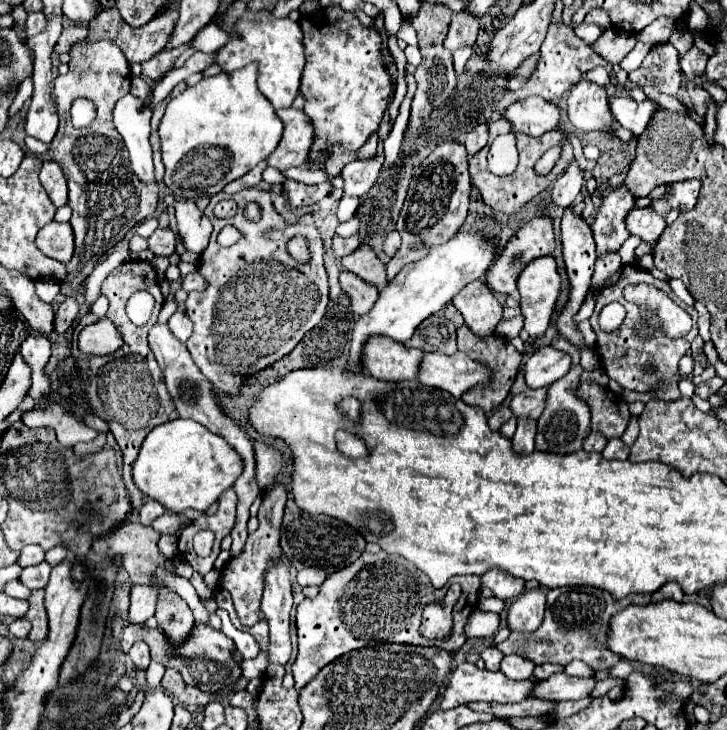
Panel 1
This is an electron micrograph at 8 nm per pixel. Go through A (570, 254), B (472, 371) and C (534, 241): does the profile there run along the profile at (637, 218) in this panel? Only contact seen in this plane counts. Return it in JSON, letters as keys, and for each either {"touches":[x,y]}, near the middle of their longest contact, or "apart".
{"A":"apart","B":"apart","C":"apart"}

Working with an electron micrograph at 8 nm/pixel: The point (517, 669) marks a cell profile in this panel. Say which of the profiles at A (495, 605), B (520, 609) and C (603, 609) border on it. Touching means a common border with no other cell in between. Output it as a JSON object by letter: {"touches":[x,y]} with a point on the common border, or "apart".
{"A":"apart","B":"apart","C":{"touches":[522,656]}}

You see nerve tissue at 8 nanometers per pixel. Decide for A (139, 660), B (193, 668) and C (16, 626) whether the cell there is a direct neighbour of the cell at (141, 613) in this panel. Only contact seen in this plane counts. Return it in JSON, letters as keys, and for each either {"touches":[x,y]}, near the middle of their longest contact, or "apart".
{"A":"apart","B":{"touches":[137,623]},"C":"apart"}

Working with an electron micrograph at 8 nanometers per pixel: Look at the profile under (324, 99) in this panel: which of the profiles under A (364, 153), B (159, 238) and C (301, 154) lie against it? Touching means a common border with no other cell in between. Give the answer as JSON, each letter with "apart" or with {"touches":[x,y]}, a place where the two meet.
{"A":{"touches":[368,138]},"B":"apart","C":{"touches":[313,133]}}

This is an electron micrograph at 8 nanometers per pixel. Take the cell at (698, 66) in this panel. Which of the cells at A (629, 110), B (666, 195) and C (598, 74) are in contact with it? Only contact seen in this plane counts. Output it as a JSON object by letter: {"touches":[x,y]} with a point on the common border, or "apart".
{"A":"apart","B":"apart","C":"apart"}

